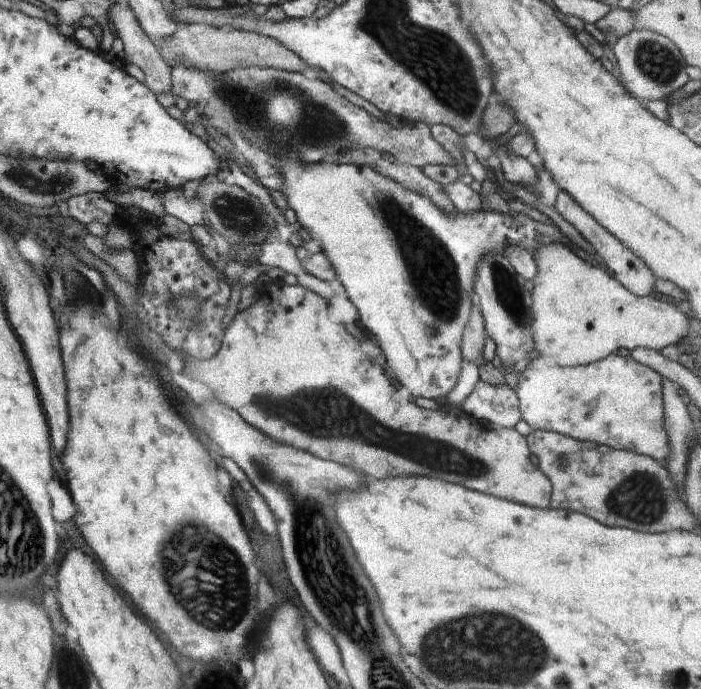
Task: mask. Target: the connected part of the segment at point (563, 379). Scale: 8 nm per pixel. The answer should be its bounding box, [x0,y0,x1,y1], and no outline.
[515,352,671,462]

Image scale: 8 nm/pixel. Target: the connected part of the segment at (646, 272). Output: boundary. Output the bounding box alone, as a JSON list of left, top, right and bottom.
[555,189,656,297]

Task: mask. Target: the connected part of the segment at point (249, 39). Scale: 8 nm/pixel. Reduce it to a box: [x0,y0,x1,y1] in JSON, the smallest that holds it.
[158,22,310,74]

